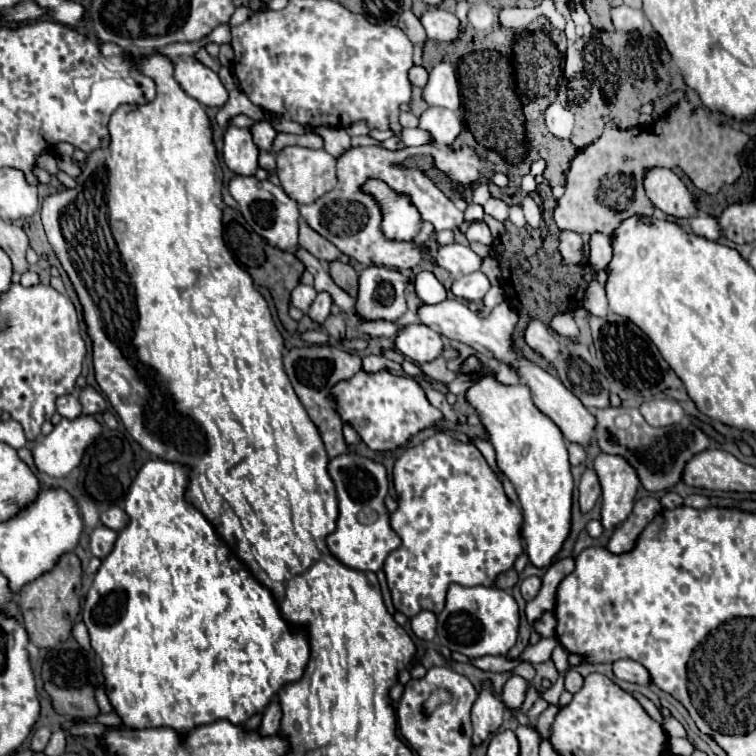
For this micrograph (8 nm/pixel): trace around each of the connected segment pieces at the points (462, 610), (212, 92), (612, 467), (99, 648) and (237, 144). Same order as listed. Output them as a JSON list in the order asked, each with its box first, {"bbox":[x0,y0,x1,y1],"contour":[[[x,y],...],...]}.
[{"bbox":[437,583,520,659],"contour":[[[453,583],[447,589],[445,609],[437,615],[437,637],[441,645],[471,659],[483,655],[507,655],[517,641],[520,614],[515,599],[497,587],[463,587]]]},{"bbox":[175,57,227,108],"contour":[[[193,57],[175,59],[175,79],[185,93],[207,107],[221,108],[227,101],[227,89],[219,81],[217,73]]]},{"bbox":[595,453,639,529],"contour":[[[601,453],[595,459],[595,471],[603,491],[601,523],[605,529],[613,529],[631,513],[639,477],[627,459],[609,453]]]},{"bbox":[81,459,309,737],"contour":[[[151,459],[147,461],[141,471],[137,473],[129,495],[125,499],[125,511],[129,513],[131,521],[129,525],[119,533],[113,551],[103,559],[93,585],[85,597],[85,605],[81,611],[81,617],[89,629],[89,637],[91,637],[91,647],[97,653],[97,657],[101,659],[101,673],[105,677],[105,691],[107,697],[111,701],[111,693],[113,693],[113,709],[119,715],[119,719],[123,721],[123,725],[127,729],[143,729],[143,727],[171,727],[175,729],[181,737],[185,737],[191,729],[199,727],[199,725],[207,725],[219,719],[227,719],[233,725],[243,725],[251,715],[261,713],[265,709],[265,705],[271,701],[271,697],[287,683],[295,683],[303,677],[307,659],[309,659],[309,645],[307,645],[307,635],[303,631],[295,633],[289,623],[283,621],[279,607],[275,605],[271,591],[265,589],[263,585],[259,585],[245,567],[241,567],[241,563],[237,561],[235,553],[221,543],[215,527],[211,527],[211,523],[193,507],[183,499],[183,491],[187,487],[189,481],[189,471],[177,463],[165,463],[161,459]]]},{"bbox":[223,125,259,175],"contour":[[[229,125],[229,129],[225,131],[225,147],[223,147],[225,165],[237,175],[253,175],[259,167],[257,155],[259,149],[251,139],[251,131]]]}]

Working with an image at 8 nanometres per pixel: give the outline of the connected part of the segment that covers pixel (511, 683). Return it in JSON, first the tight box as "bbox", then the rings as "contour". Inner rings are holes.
{"bbox":[501,675,527,717],"contour":[[[513,675],[505,683],[505,687],[501,691],[501,699],[503,699],[505,707],[507,709],[513,709],[515,711],[515,717],[521,715],[519,709],[521,709],[521,703],[525,699],[525,691],[527,691],[527,681],[523,677],[519,677],[519,675]]]}

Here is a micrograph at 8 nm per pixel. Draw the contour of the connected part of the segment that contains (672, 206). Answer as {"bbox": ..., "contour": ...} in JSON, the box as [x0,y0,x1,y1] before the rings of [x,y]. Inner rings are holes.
{"bbox":[643,167,695,217],"contour":[[[651,167],[645,171],[643,187],[651,203],[659,207],[665,215],[673,217],[689,217],[695,213],[693,197],[683,185],[683,181],[665,167]]]}

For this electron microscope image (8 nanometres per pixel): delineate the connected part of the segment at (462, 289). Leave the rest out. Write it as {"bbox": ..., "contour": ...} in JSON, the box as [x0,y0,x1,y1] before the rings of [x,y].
{"bbox":[451,271,491,303],"contour":[[[473,271],[473,273],[469,273],[469,275],[457,277],[457,279],[453,281],[451,291],[453,291],[455,297],[461,297],[461,299],[465,299],[465,301],[475,301],[475,303],[479,303],[479,301],[483,299],[483,295],[489,291],[489,287],[491,287],[489,279],[487,279],[481,271]]]}

